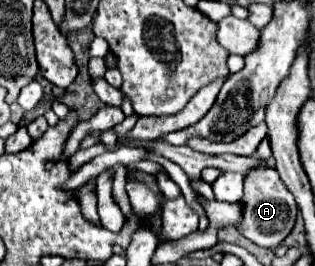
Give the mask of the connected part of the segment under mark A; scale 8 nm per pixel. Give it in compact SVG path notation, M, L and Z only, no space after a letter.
M257 168L245 176L243 192L243 220L237 224L239 232L263 248L277 248L293 230L297 218L297 204L293 194L285 188L275 168Z

